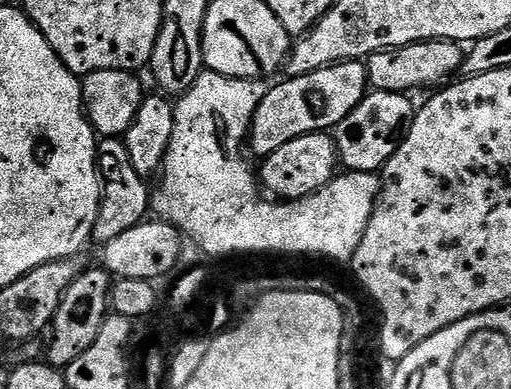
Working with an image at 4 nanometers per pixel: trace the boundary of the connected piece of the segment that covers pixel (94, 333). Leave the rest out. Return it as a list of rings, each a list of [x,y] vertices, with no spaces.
[[[89,266],[79,274],[79,278],[75,278],[75,282],[71,282],[71,286],[67,286],[59,302],[59,310],[53,316],[53,341],[50,342],[49,348],[47,344],[48,363],[64,370],[71,362],[75,362],[75,358],[79,358],[79,354],[85,353],[91,347],[95,338],[99,338],[103,322],[111,315],[110,293],[114,283],[114,277],[108,268]]]

